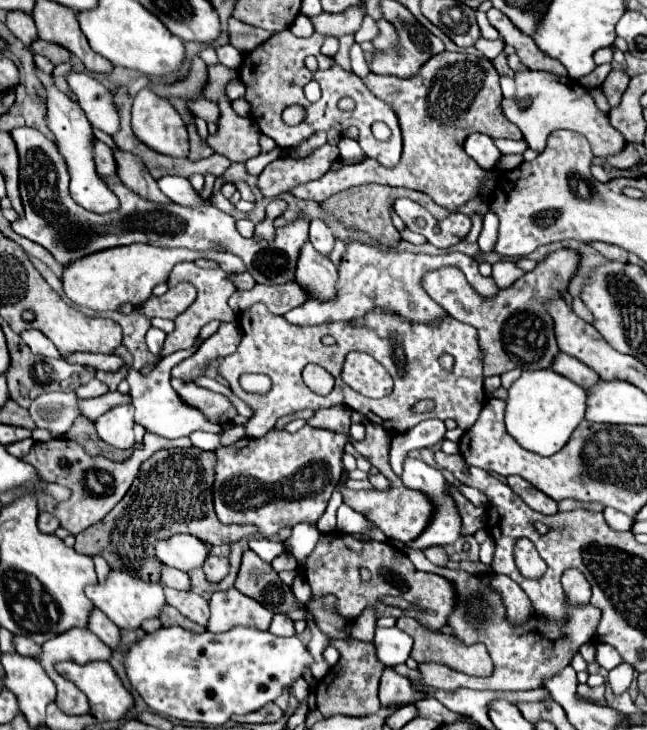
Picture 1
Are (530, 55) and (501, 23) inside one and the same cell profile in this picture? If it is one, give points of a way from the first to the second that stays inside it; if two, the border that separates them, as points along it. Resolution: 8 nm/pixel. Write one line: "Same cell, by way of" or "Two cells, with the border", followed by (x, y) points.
Same cell, by way of (516, 40)

